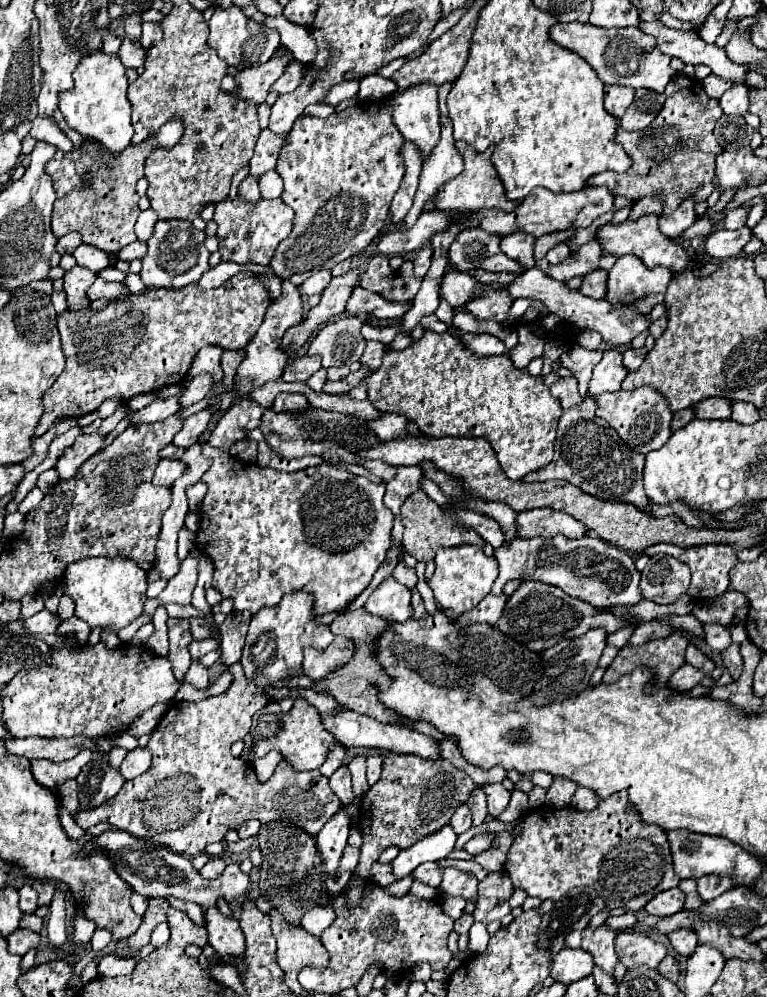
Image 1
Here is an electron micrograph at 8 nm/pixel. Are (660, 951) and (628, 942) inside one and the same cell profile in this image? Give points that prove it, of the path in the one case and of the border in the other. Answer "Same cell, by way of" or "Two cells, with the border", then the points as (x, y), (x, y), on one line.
Same cell, by way of (644, 944)

